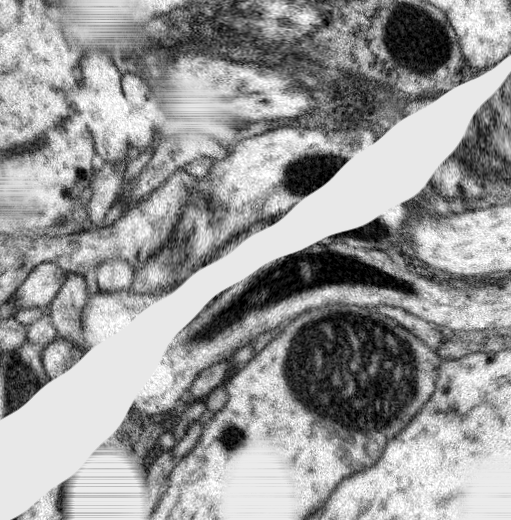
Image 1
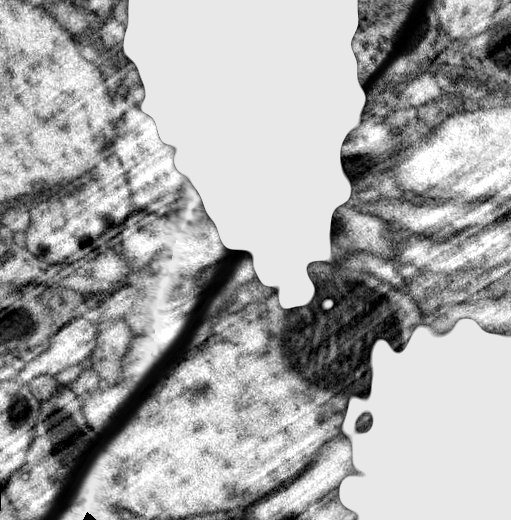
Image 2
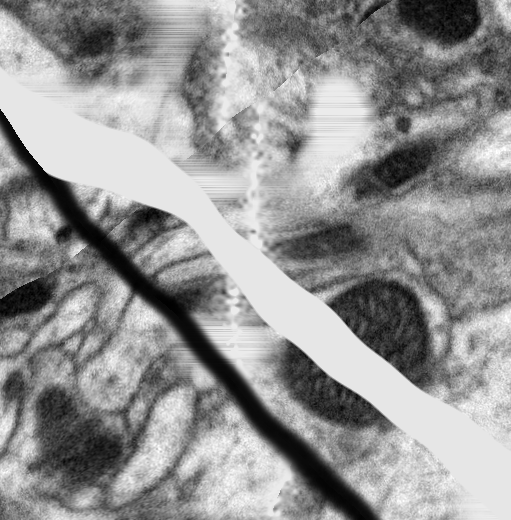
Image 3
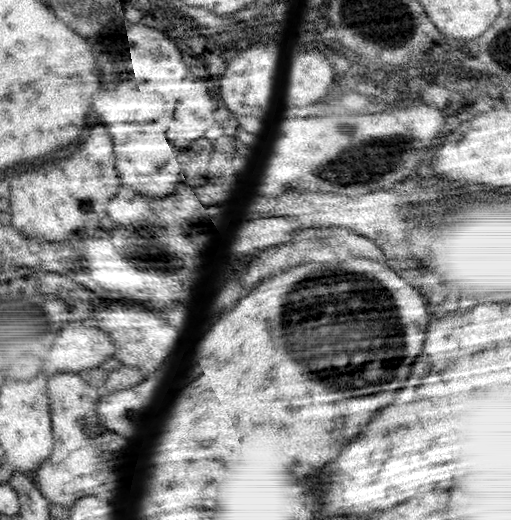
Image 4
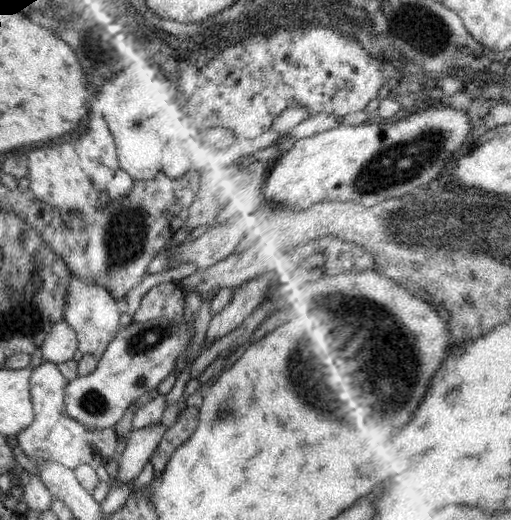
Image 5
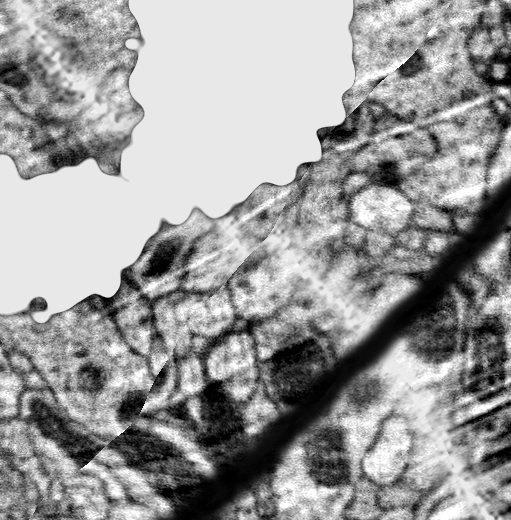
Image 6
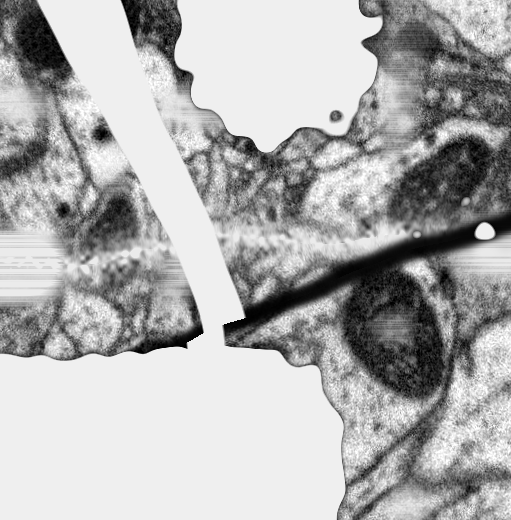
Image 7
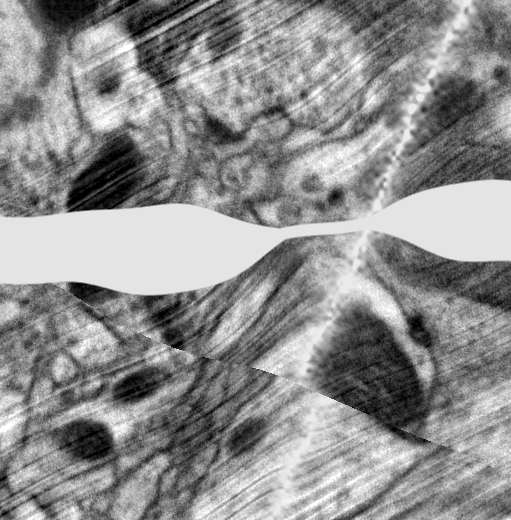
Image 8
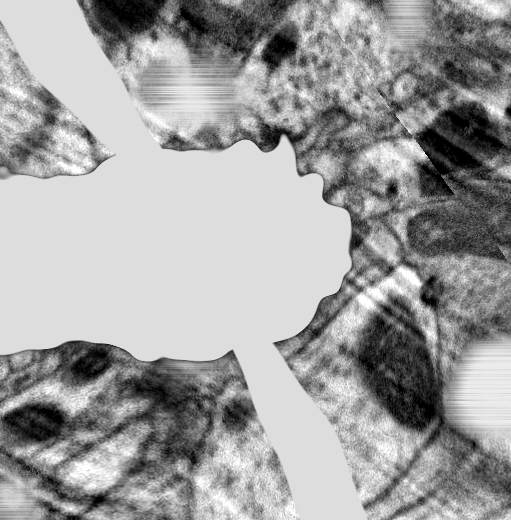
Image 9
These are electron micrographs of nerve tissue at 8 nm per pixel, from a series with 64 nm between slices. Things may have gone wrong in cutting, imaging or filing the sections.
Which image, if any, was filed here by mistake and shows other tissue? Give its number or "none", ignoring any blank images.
6

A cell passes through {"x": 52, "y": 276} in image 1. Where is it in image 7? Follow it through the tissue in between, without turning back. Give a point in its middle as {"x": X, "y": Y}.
{"x": 58, "y": 350}

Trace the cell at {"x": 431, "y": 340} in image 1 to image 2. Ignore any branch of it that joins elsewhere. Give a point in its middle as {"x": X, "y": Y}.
{"x": 385, "y": 271}

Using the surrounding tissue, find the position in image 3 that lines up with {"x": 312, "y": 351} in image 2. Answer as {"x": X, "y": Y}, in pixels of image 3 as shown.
{"x": 309, "y": 380}

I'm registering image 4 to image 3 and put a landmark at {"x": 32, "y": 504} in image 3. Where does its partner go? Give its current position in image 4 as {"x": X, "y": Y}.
{"x": 88, "y": 512}

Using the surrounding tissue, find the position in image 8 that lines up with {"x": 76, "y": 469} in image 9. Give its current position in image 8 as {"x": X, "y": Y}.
{"x": 120, "y": 496}

